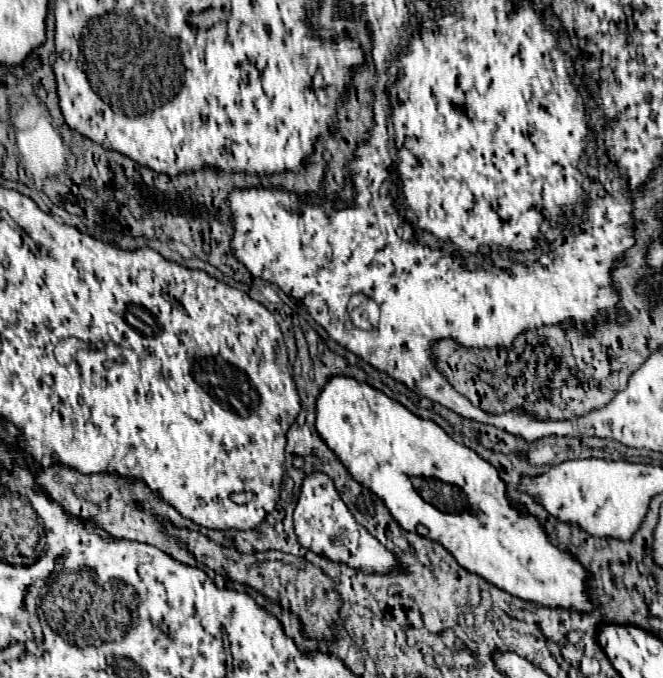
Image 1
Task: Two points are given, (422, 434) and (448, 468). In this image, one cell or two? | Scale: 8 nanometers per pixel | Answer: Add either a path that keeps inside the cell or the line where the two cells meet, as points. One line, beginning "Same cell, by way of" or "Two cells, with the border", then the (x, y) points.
Same cell, by way of (434, 451)

